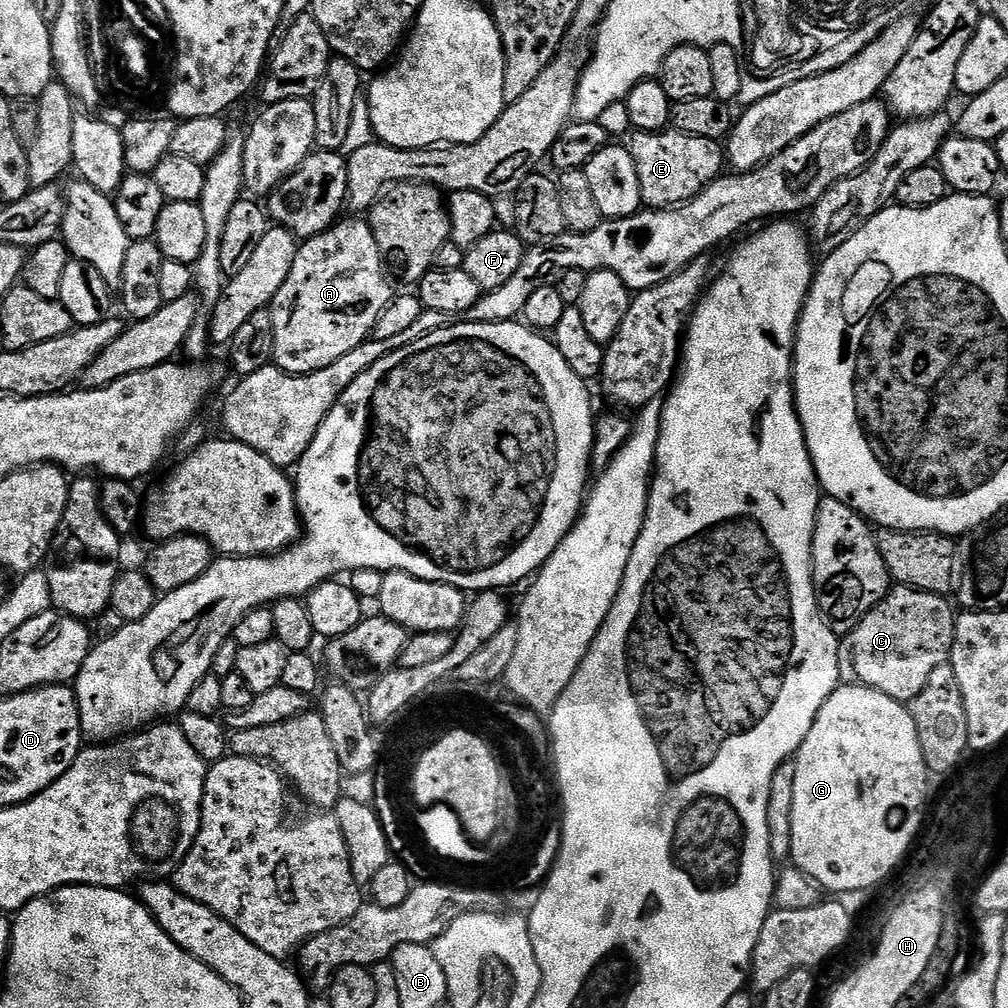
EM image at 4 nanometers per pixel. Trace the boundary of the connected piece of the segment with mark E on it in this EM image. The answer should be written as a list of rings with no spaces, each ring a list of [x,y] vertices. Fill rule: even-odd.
[[[636,132],[631,137],[630,151],[638,170],[638,186],[649,209],[674,208],[693,200],[705,186],[726,168],[726,148],[721,141],[694,138],[685,132]]]

